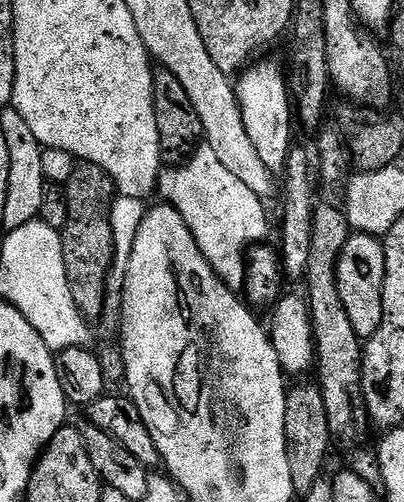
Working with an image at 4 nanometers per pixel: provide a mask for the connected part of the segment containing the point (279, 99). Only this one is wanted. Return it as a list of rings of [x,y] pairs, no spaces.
[[[253,62],[239,76],[235,89],[236,99],[242,109],[242,125],[246,125],[246,137],[250,137],[266,169],[270,169],[272,175],[279,176],[284,170],[289,150],[294,143],[292,140],[294,104],[290,98],[285,68],[283,71],[276,63]]]

